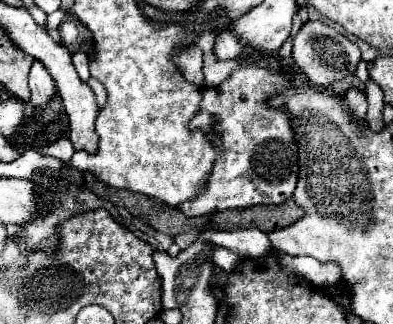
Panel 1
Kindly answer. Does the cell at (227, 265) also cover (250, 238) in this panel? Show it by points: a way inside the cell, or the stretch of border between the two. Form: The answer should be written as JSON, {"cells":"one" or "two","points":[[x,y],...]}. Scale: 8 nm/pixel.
{"cells":"two","points":[[216,247],[220,246],[225,247],[226,249],[230,249],[230,251],[237,253],[243,260]]}

